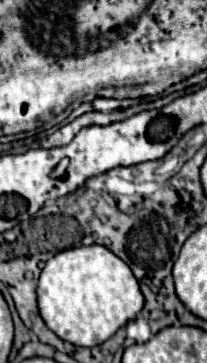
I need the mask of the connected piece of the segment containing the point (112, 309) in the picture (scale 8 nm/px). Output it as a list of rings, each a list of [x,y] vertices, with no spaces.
[[[103,245],[77,247],[47,261],[37,285],[39,313],[45,325],[63,341],[97,347],[143,309],[143,295],[131,269]]]

